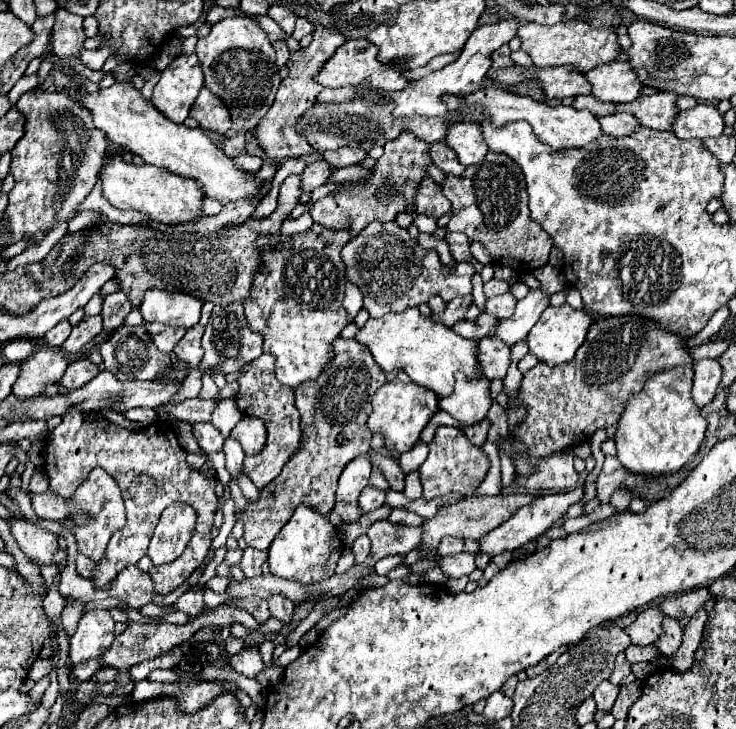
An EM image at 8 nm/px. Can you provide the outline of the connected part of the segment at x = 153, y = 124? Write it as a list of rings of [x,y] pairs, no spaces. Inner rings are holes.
[[[116,82],[110,88],[92,94],[82,94],[80,98],[76,98],[76,102],[92,114],[94,126],[102,130],[110,142],[130,150],[132,154],[142,156],[148,164],[196,180],[208,198],[214,198],[222,204],[252,196],[264,182],[258,178],[250,178],[248,172],[238,170],[232,158],[228,158],[220,148],[214,148],[212,138],[200,128],[192,130],[184,124],[174,124],[172,120],[168,120],[162,112],[158,112],[152,106],[150,100],[144,100],[142,94],[130,82]]]

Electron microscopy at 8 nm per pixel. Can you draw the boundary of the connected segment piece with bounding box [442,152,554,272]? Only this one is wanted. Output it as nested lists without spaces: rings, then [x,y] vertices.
[[[488,152],[482,162],[468,166],[460,176],[448,174],[442,182],[442,190],[452,202],[454,212],[446,226],[448,232],[462,232],[470,242],[482,242],[494,264],[510,266],[516,272],[536,270],[548,264],[548,254],[554,244],[550,236],[528,216],[524,174],[512,158],[500,152]]]

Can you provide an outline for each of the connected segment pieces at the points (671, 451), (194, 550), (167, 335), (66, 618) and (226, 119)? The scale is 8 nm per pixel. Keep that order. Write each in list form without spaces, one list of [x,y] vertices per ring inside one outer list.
[[[678,366],[678,368],[666,368],[662,372],[654,372],[646,378],[642,390],[636,396],[630,396],[628,404],[624,406],[624,412],[618,420],[618,428],[614,434],[616,442],[616,458],[624,468],[628,468],[634,474],[672,474],[678,472],[700,448],[706,432],[706,420],[700,414],[700,408],[692,400],[692,366]]]
[[[70,412],[62,418],[62,424],[47,434],[45,450],[45,470],[50,478],[50,490],[58,492],[63,498],[69,499],[76,488],[86,480],[86,476],[94,468],[104,468],[122,488],[124,504],[126,504],[126,526],[116,532],[106,548],[104,558],[96,564],[92,572],[92,582],[96,588],[110,588],[112,580],[126,566],[135,565],[147,555],[150,540],[162,514],[162,510],[174,502],[184,502],[194,508],[198,514],[196,532],[192,534],[184,554],[168,564],[168,566],[152,566],[150,576],[154,580],[154,590],[158,594],[174,592],[190,574],[204,562],[210,544],[212,544],[212,520],[216,512],[216,478],[204,476],[200,470],[190,468],[186,462],[186,452],[178,446],[176,432],[166,422],[154,422],[140,432],[124,430],[116,424],[102,428],[98,418],[90,424],[84,420],[84,412]]]
[[[146,322],[146,330],[152,336],[152,342],[160,352],[172,352],[176,342],[186,334],[186,330],[182,328],[170,328],[158,322]]]
[[[76,600],[74,604],[68,604],[66,608],[64,608],[64,614],[62,614],[62,624],[64,624],[64,628],[66,628],[66,632],[68,632],[68,636],[72,636],[74,632],[76,632],[76,626],[78,626],[78,620],[80,620],[80,616],[82,616],[82,604]]]
[[[208,88],[200,90],[200,94],[190,110],[190,116],[200,122],[202,130],[214,132],[214,134],[226,134],[232,124],[226,106]]]

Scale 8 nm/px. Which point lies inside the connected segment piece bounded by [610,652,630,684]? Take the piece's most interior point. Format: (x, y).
(622, 669)

